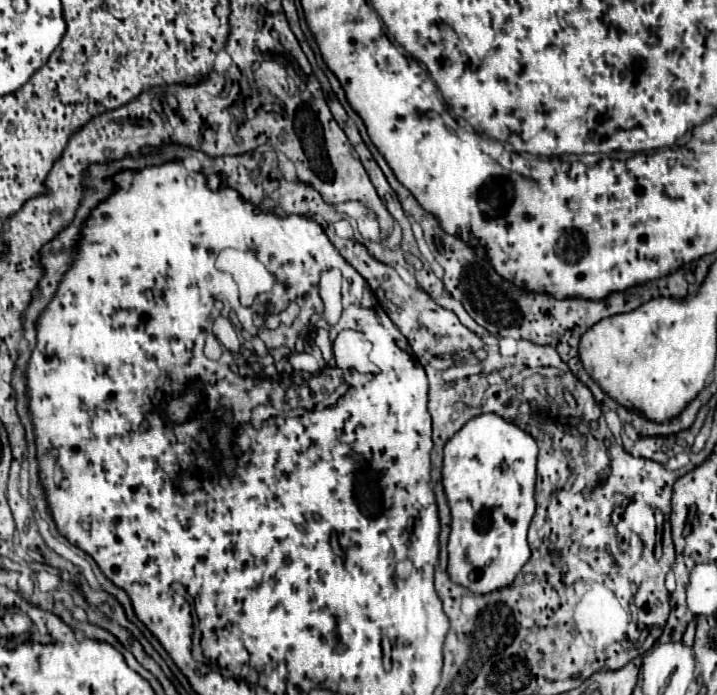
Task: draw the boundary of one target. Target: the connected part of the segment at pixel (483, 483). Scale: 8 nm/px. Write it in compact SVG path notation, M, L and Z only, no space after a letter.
M495 413L473 417L459 433L455 433L455 437L451 437L451 441L447 441L443 459L443 487L451 507L447 573L457 585L463 585L473 593L491 593L511 585L529 561L531 549L527 545L527 529L535 513L535 461L535 439Z

